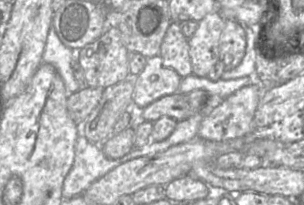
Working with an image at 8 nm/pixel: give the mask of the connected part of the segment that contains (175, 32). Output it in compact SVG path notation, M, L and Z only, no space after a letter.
M170 23L168 26L160 45L159 55L166 66L185 78L192 74L192 64L189 54L189 38L182 33L180 23Z

